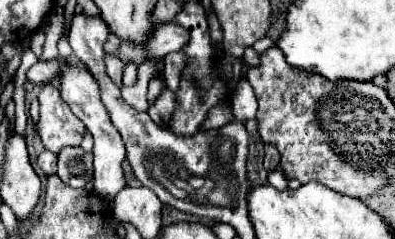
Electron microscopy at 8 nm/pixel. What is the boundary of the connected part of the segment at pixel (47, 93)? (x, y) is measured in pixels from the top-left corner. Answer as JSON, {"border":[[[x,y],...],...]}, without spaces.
{"border":[[[49,82],[39,92],[37,132],[47,150],[59,152],[63,146],[79,146],[85,126],[61,100],[59,90]]]}

